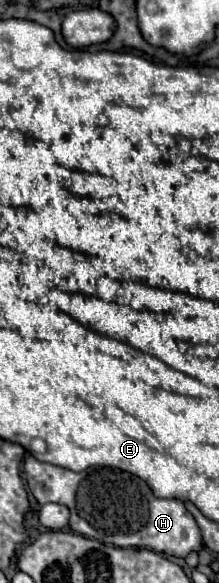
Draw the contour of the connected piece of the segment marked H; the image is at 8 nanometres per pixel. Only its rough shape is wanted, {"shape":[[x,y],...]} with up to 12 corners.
{"shape":[[24,460],[38,504],[74,532],[186,558],[200,528],[180,500],[114,468]]}

